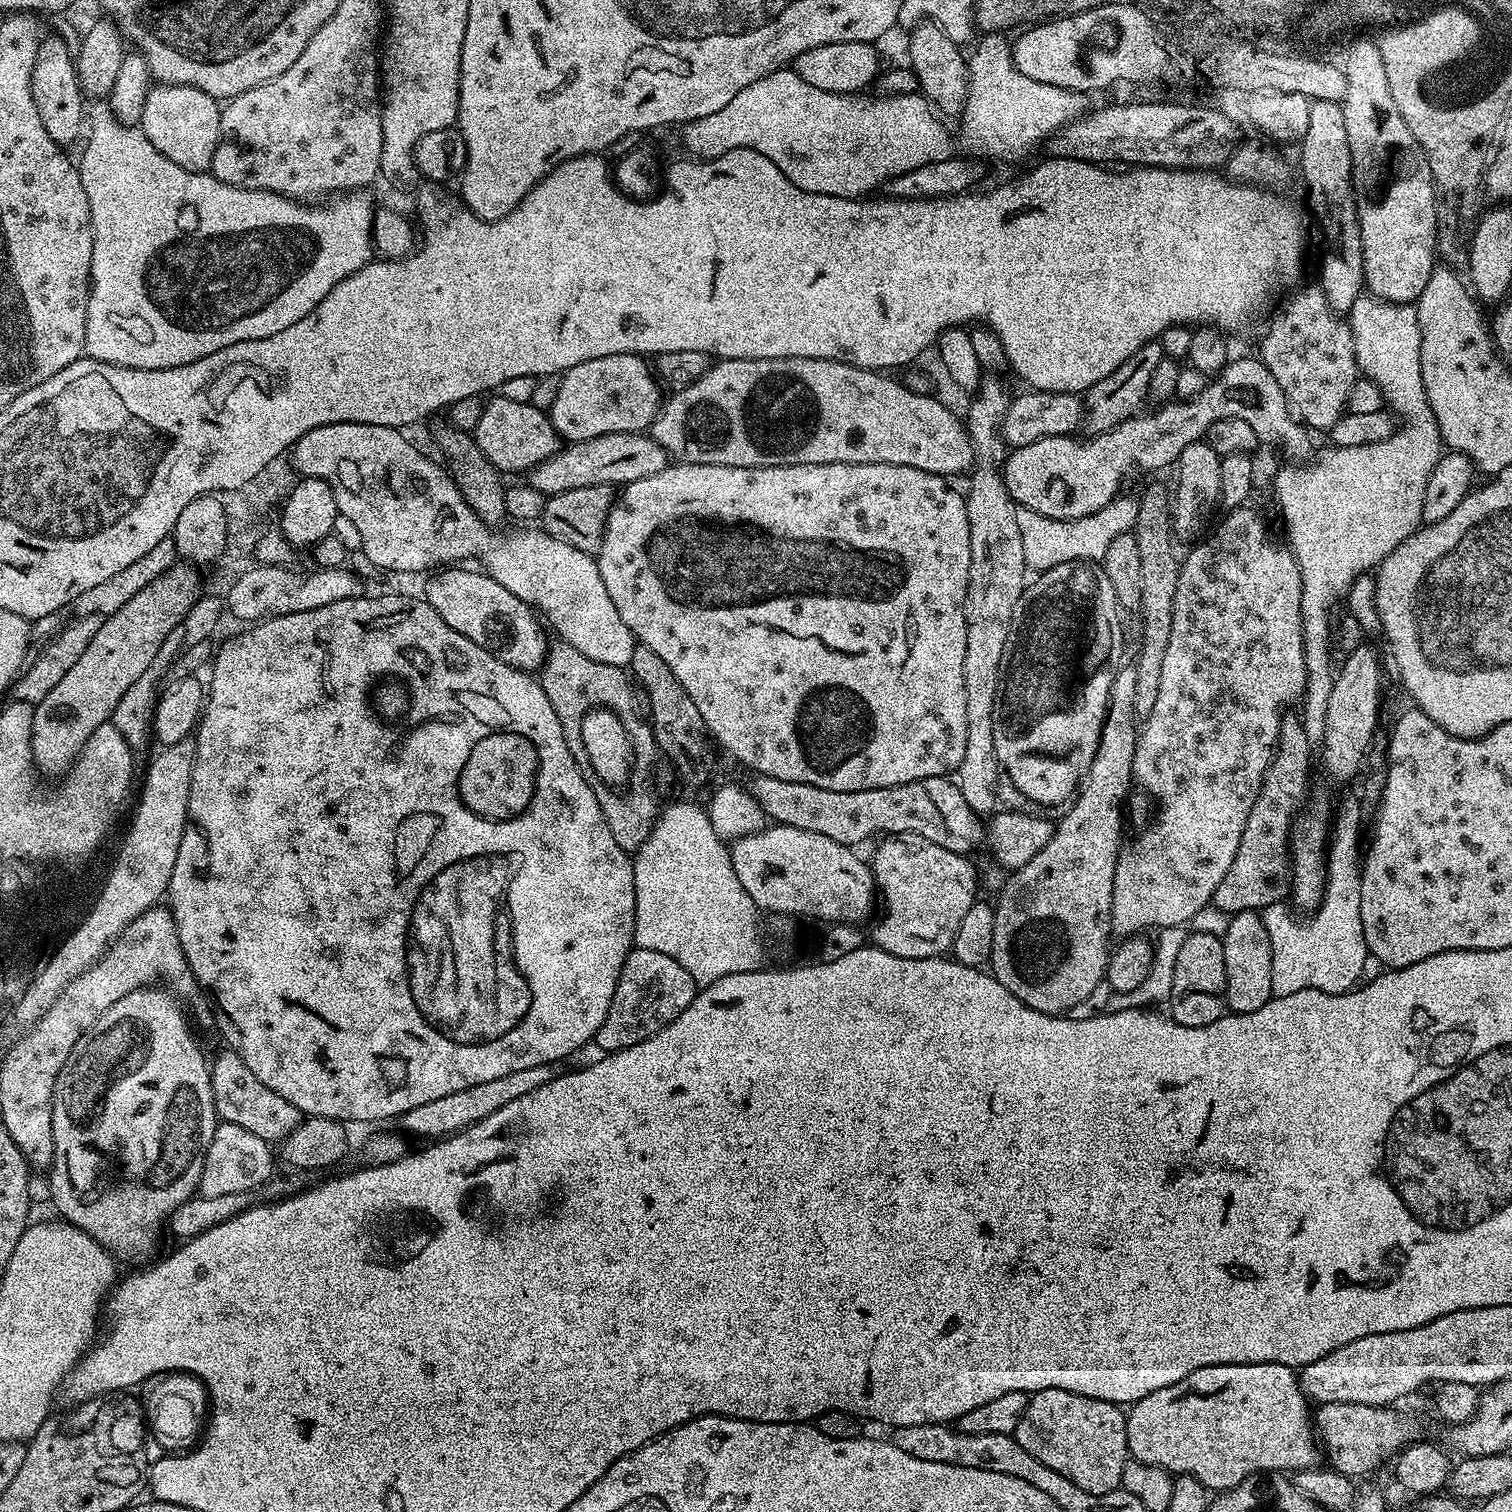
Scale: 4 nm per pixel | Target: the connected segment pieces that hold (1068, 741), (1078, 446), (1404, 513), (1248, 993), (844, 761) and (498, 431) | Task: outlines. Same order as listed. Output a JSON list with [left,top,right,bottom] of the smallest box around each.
[[994,563,1122,806],[1003,355,1313,519],[1276,294,1442,746],[1222,912,1272,1014],[596,463,970,792],[474,394,562,474]]

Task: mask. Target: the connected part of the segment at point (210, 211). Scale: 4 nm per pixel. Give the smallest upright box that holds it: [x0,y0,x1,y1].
[78,106,374,370]

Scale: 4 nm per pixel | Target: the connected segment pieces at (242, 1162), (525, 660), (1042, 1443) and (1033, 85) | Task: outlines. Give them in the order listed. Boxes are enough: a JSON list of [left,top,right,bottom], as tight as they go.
[[199,1123,274,1198],[424,566,550,673],[1014,1388,1130,1494],[960,32,1085,160]]

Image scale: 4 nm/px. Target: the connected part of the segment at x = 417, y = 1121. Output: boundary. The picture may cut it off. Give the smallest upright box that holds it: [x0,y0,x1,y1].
[398,1063,561,1138]

